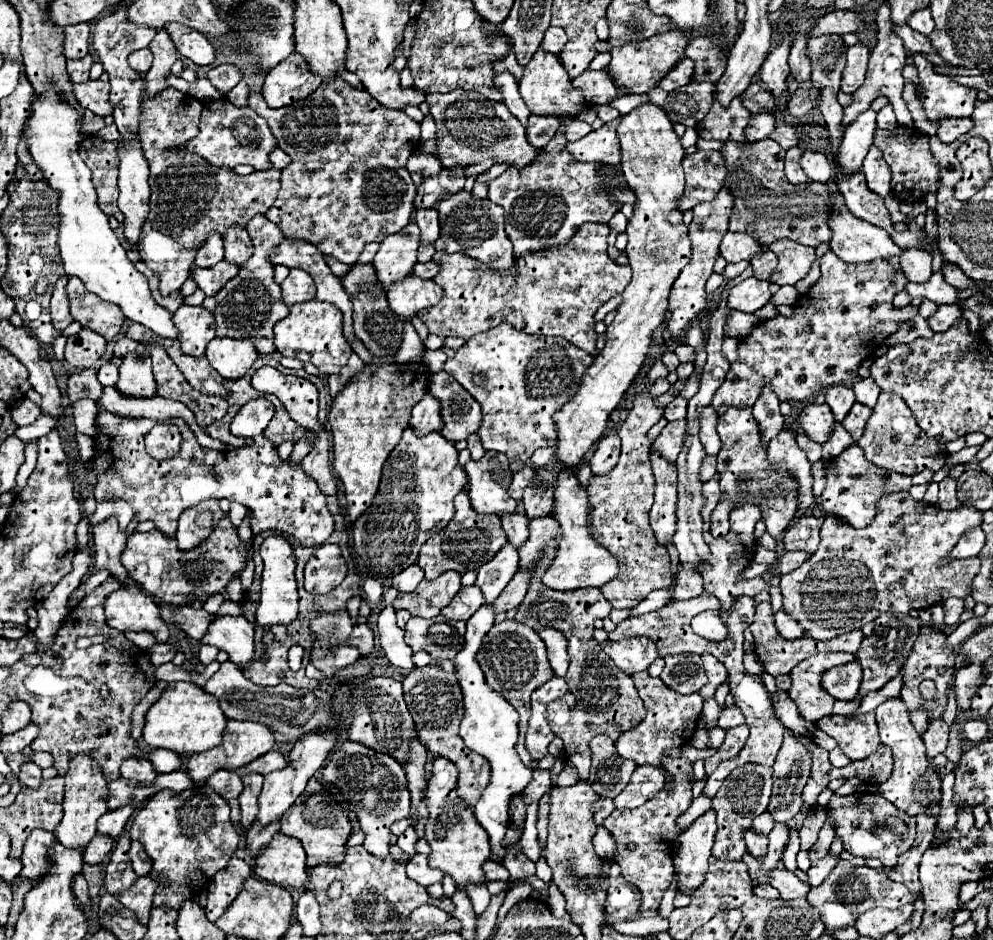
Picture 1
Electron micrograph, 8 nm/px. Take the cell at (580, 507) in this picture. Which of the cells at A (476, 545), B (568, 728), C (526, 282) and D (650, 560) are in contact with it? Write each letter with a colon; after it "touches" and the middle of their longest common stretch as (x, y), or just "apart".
A: apart
B: touches (554, 559)
C: apart
D: touches (598, 541)

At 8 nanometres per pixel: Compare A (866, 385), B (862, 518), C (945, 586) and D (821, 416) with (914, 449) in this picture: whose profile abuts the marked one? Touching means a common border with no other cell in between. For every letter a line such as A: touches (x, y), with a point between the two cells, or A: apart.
A: touches (877, 399)
B: touches (877, 465)
C: apart
D: apart

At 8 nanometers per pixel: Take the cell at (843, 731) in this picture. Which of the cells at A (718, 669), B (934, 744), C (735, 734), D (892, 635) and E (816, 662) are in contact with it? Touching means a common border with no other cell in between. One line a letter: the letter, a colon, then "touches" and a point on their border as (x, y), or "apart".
A: apart
B: apart
C: apart
D: touches (842, 715)
E: touches (822, 716)

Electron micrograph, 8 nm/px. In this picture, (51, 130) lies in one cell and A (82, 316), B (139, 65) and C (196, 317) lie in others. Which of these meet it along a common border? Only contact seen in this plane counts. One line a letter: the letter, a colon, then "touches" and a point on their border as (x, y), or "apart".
A: touches (98, 296)
B: apart
C: touches (175, 326)

